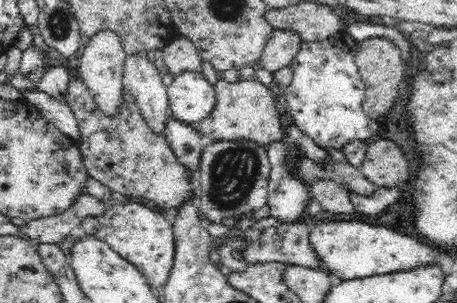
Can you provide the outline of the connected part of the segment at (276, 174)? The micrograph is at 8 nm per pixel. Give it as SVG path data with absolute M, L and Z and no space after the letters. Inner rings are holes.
M273 143L266 148L270 161L268 187L269 216L283 224L293 224L311 201L308 187L287 170L288 144Z

